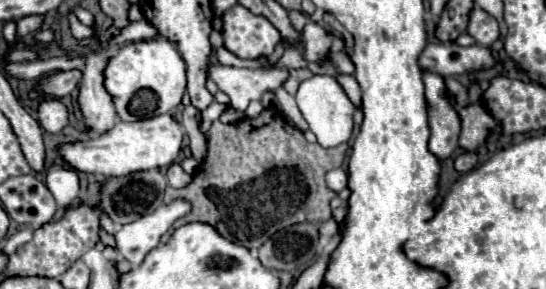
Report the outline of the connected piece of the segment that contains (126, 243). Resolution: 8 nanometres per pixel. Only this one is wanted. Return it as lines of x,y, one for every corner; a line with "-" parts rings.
176,198
170,204
162,204
156,212
122,226
116,232
116,248
118,252
136,268
144,262
146,254
160,244
160,238
168,232
168,228
178,220
192,212
192,204
186,198

